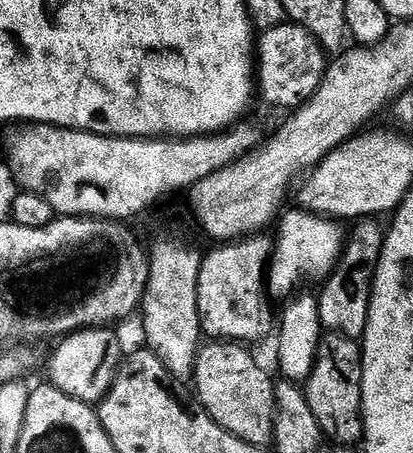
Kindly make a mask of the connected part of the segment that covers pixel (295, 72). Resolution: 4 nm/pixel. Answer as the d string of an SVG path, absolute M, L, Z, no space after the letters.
M282 22L276 28L263 30L256 39L256 91L266 103L274 107L297 109L316 94L322 78L326 76L328 66L327 52L318 44L318 38L298 23Z

